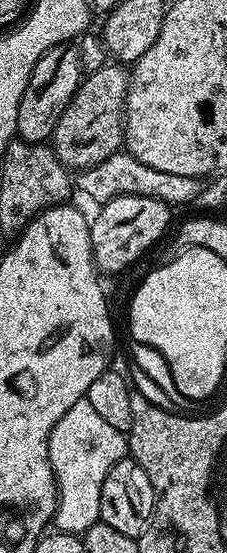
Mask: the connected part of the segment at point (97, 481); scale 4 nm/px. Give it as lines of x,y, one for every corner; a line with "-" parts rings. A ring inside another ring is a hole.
85,397
54,425
48,438
48,452
52,471
56,474
55,526
70,535
83,536
90,525
100,522
102,481
106,481
106,473
129,454
125,432
113,429
104,418
98,417
98,412

